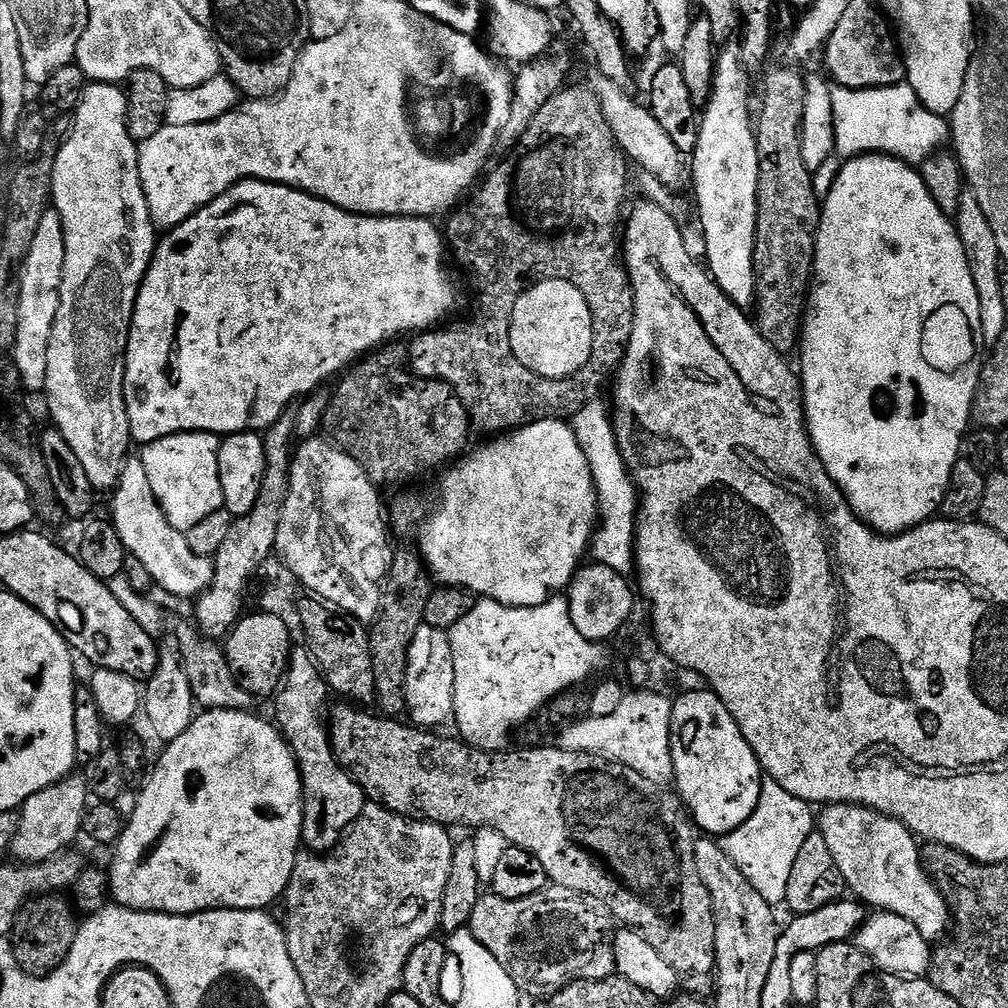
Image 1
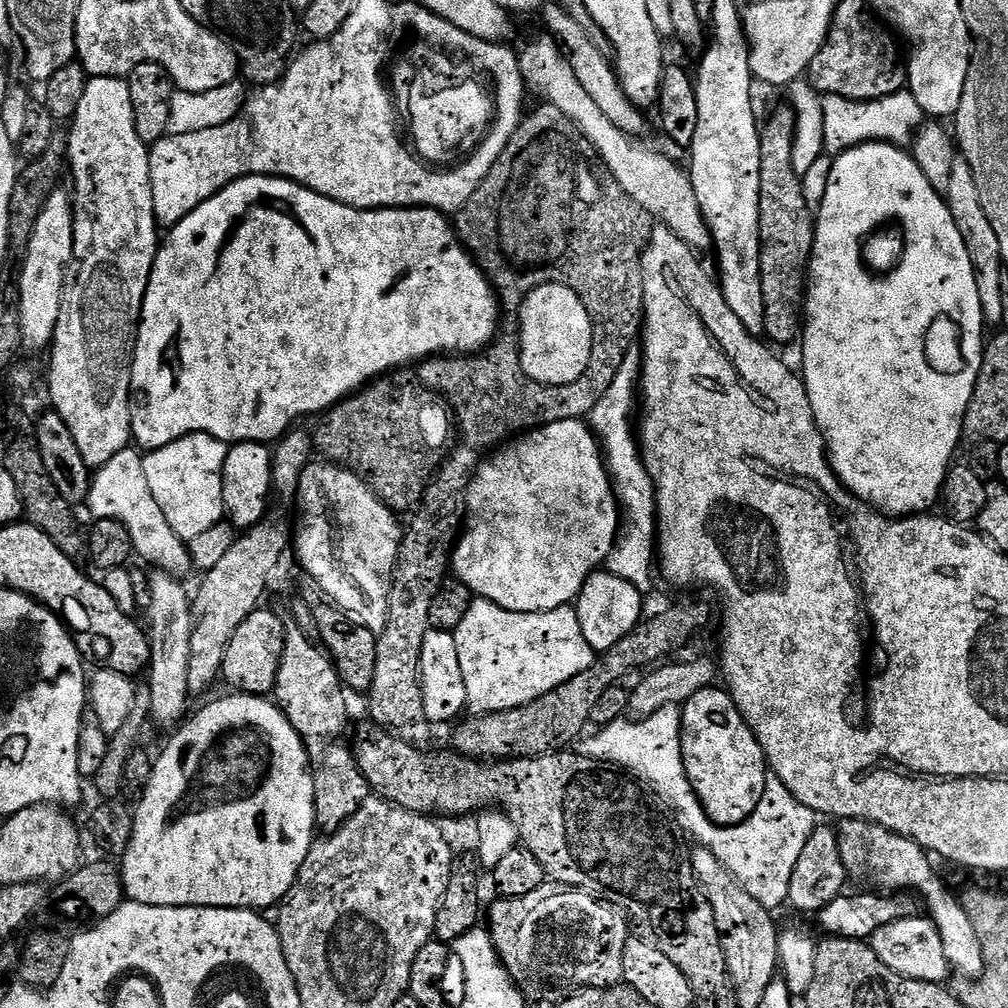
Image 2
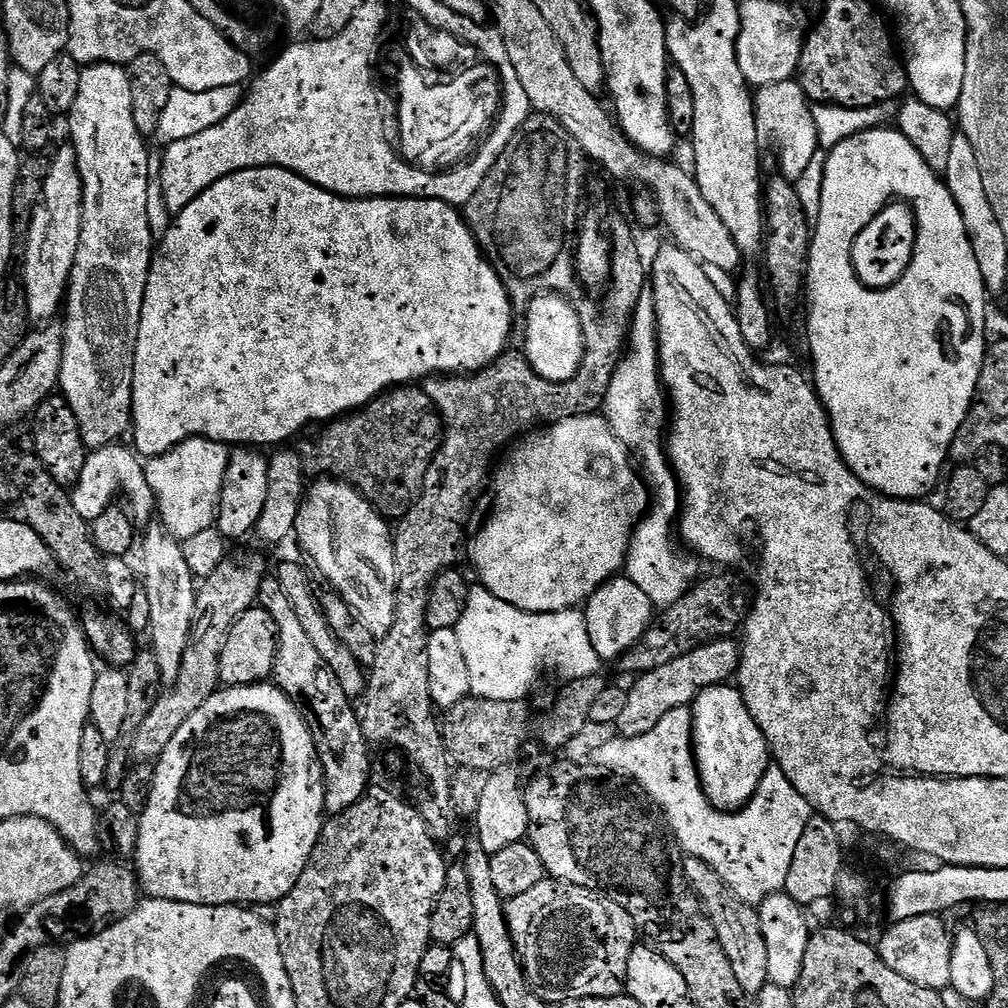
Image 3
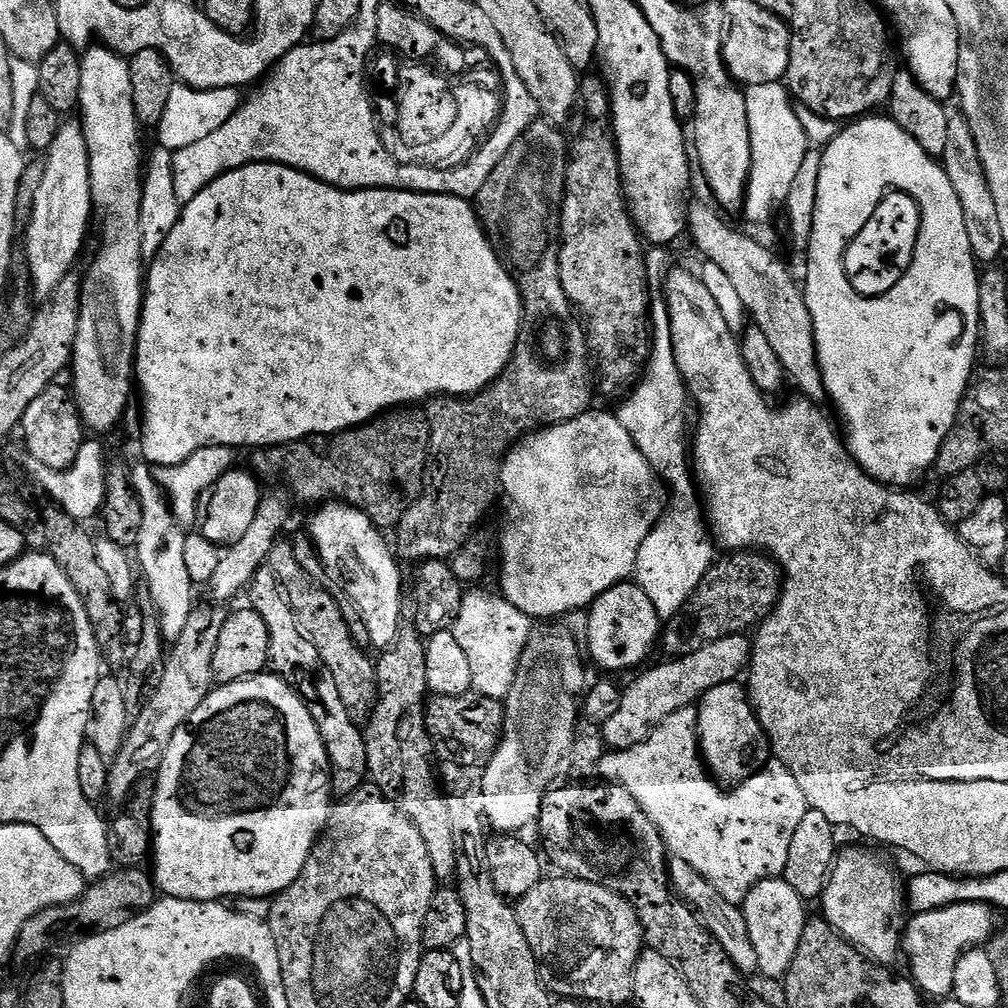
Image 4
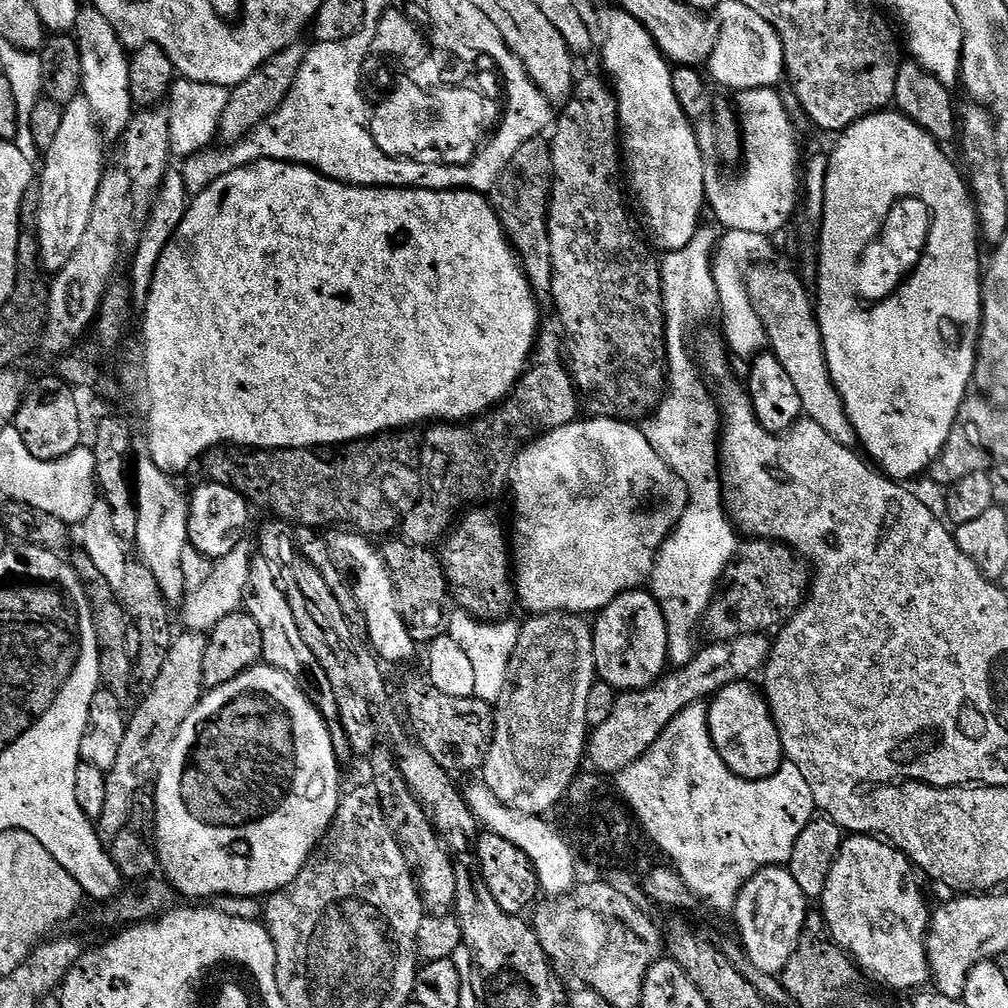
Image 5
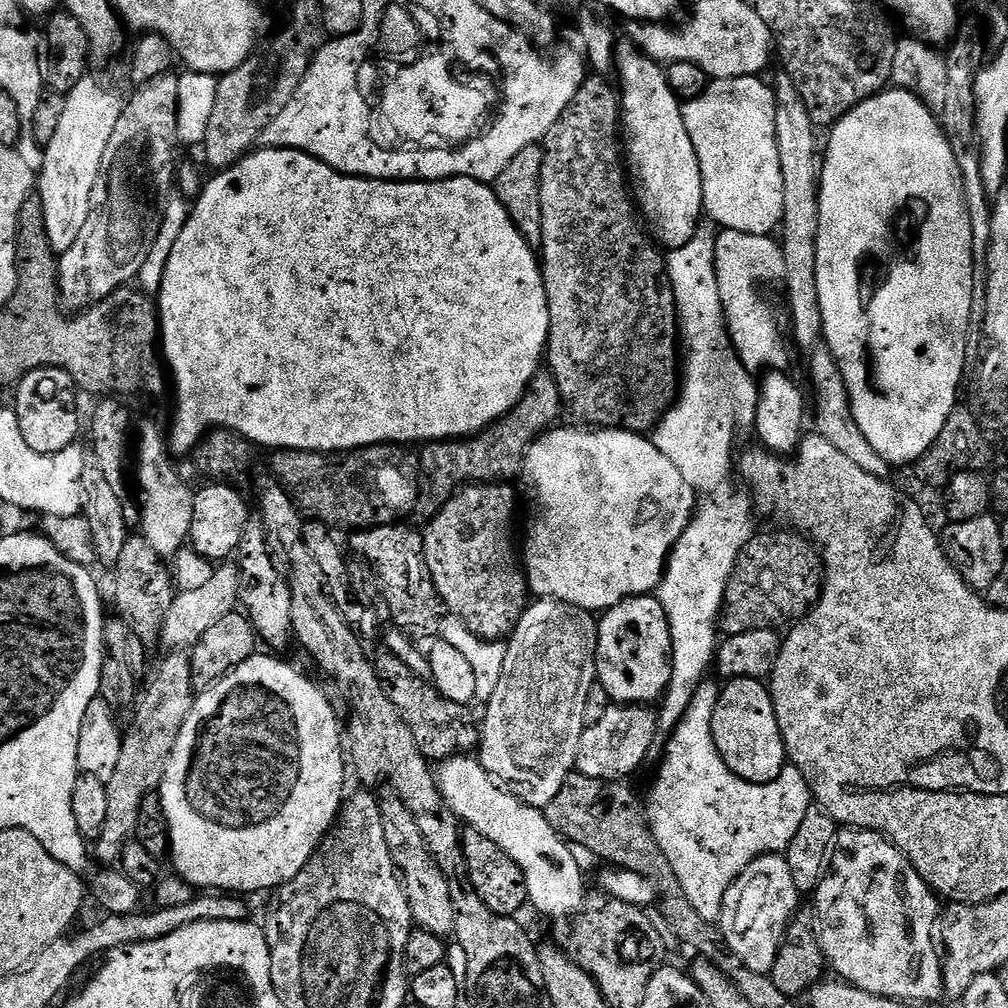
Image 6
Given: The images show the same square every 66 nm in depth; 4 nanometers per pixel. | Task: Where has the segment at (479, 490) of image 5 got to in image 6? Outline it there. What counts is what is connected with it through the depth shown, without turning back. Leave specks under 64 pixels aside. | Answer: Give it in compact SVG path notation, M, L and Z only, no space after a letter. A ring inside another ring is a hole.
M544 370L528 383L518 403L501 420L496 420L482 432L463 440L437 440L419 449L418 468L432 483L436 492L451 494L469 484L495 484L519 477L524 466L524 453L539 436L544 435L562 416L562 405L554 378Z

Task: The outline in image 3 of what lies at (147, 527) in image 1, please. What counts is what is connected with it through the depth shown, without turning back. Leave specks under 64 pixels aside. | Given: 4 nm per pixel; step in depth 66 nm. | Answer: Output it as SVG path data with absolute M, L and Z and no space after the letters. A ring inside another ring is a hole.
M120 442L107 444L104 448L97 448L88 453L86 464L82 466L82 474L70 492L74 510L78 510L78 514L82 514L86 521L98 518L98 514L113 507L115 500L112 499L119 492L128 499L127 507L137 525L147 525L157 511L155 494L144 473L145 461L131 447L123 448L122 445Z

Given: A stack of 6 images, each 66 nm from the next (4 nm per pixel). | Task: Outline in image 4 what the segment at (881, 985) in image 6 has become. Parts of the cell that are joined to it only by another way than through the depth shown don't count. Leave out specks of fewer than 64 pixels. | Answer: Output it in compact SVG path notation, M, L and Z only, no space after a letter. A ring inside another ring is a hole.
M848 848L839 853L828 884L824 887L823 919L836 932L836 935L847 940L854 948L859 948L869 960L881 965L891 965L891 960L898 956L902 948L902 920L900 924L900 904L902 908L902 884L896 881L896 872L876 852L868 848Z

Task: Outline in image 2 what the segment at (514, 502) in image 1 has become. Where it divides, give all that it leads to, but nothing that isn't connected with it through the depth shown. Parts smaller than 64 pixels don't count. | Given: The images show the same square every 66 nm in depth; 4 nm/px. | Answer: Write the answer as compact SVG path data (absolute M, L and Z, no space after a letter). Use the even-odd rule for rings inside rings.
M563 420L517 435L515 438L509 439L503 446L497 447L489 456L492 456L489 460L488 457L481 459L480 465L477 466L471 480L468 481L466 489L468 529L465 530L461 540L459 537L455 541L450 553L450 568L455 579L462 581L472 591L473 597L489 600L491 604L497 604L511 612L545 612L569 607L580 595L586 578L590 578L593 572L603 569L607 565L608 555L613 545L616 544L620 528L620 508L616 499L616 489L602 455L600 441L596 439L595 432L584 420Z

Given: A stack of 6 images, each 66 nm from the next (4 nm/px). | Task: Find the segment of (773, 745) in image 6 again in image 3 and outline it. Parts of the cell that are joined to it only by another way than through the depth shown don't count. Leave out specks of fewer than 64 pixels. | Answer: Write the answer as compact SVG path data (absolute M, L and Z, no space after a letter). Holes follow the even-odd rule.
M715 684L702 690L690 705L692 709L692 754L700 788L719 812L735 812L744 807L770 766L768 743L758 730L739 687Z

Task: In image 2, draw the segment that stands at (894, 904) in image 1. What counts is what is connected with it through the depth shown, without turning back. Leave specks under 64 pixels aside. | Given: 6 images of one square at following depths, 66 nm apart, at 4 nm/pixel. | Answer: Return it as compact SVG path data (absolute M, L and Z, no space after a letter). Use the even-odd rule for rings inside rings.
M869 820L839 821L838 835L844 871L851 879L853 876L864 883L861 885L888 894L905 890L915 894L922 901L923 907L924 904L928 907L927 915L936 933L942 938L949 969L964 978L978 978L984 973L984 955L978 936L974 934L974 926L961 906L957 893L952 893L932 869L933 861L923 848L919 848L910 838L886 830L886 826L872 824Z

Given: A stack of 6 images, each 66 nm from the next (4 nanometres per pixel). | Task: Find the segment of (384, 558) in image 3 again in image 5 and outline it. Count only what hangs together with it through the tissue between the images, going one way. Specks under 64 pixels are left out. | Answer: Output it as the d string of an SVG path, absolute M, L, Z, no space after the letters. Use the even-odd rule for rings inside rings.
M336 530L333 536L327 537L330 554L334 558L334 566L348 582L354 598L360 607L362 624L368 627L367 643L373 653L381 661L389 660L392 664L400 664L403 660L412 660L418 651L415 640L410 638L408 627L404 625L402 614L398 610L398 598L394 584L388 573L388 563L384 561L383 551L375 548L369 537L355 530Z

